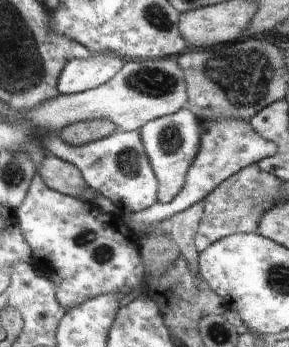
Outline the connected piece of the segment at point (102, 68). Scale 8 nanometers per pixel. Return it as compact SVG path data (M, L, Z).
M91 53L89 58L73 59L59 74L57 90L61 94L80 93L105 84L124 65L117 54Z

